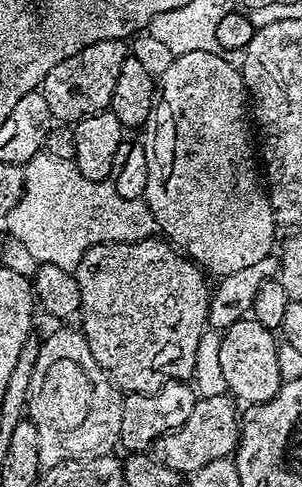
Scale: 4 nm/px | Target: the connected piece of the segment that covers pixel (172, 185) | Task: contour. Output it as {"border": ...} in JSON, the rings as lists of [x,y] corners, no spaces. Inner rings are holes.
{"border":[[[189,51],[176,56],[175,61],[165,71],[165,75],[157,85],[157,100],[153,114],[153,126],[155,134],[149,140],[147,150],[147,162],[149,163],[149,183],[145,200],[151,213],[155,217],[155,224],[161,230],[162,236],[178,247],[190,260],[198,263],[208,274],[219,273],[220,278],[225,278],[233,271],[242,271],[244,267],[253,267],[261,259],[272,256],[271,244],[275,241],[276,214],[271,208],[271,199],[261,180],[261,165],[257,160],[257,145],[253,140],[253,129],[249,124],[249,94],[247,84],[243,81],[243,75],[238,64],[235,65],[225,58],[219,57],[218,52]]]}

